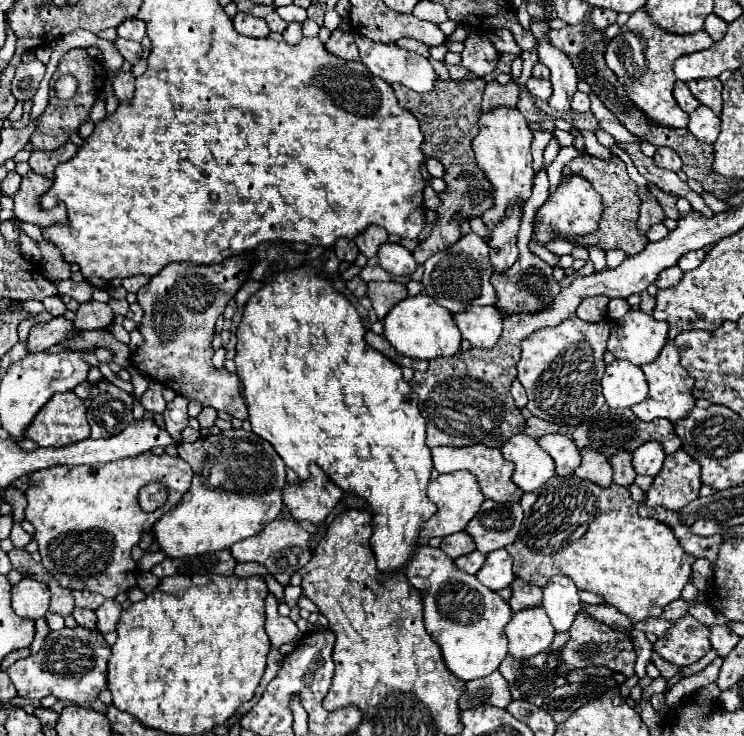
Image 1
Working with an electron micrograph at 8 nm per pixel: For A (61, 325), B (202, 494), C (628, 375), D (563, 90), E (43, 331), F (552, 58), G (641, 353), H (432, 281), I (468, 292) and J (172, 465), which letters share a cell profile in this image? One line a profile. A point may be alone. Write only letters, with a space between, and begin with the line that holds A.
A E
B
C
D F
G
H I
J

